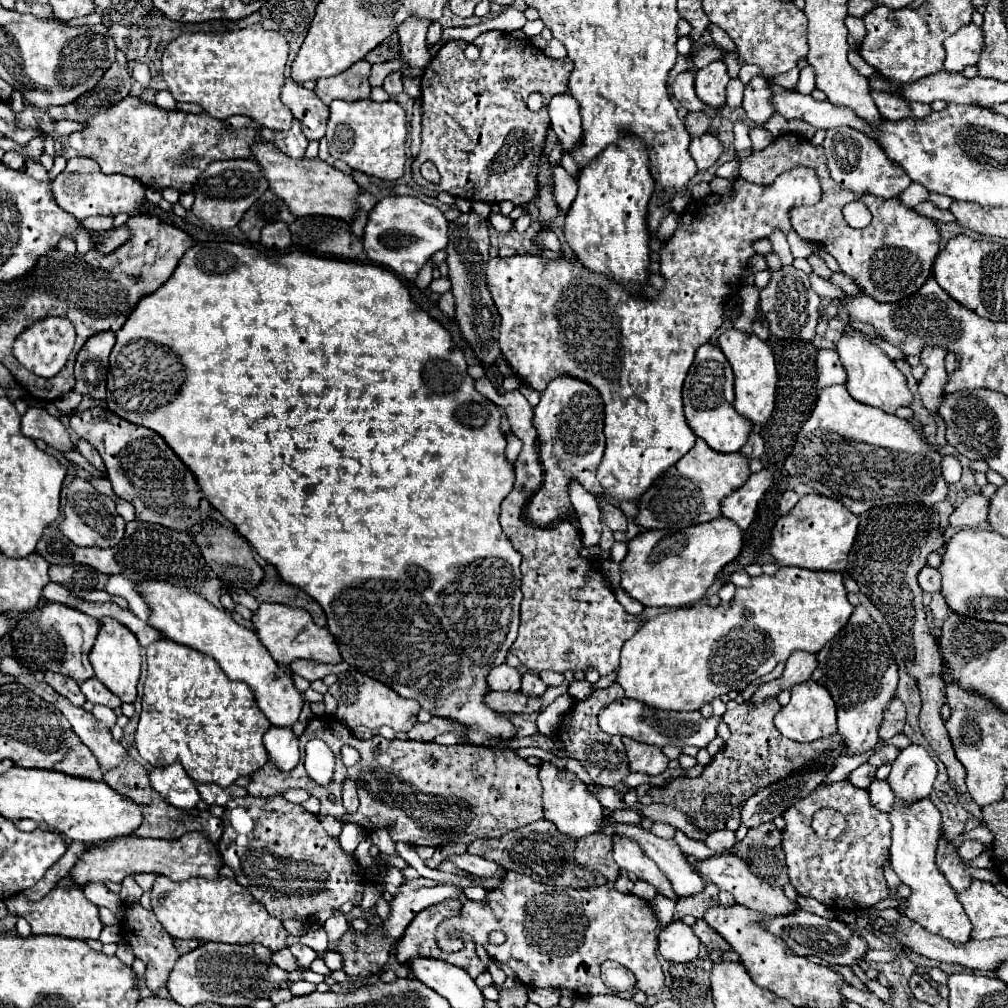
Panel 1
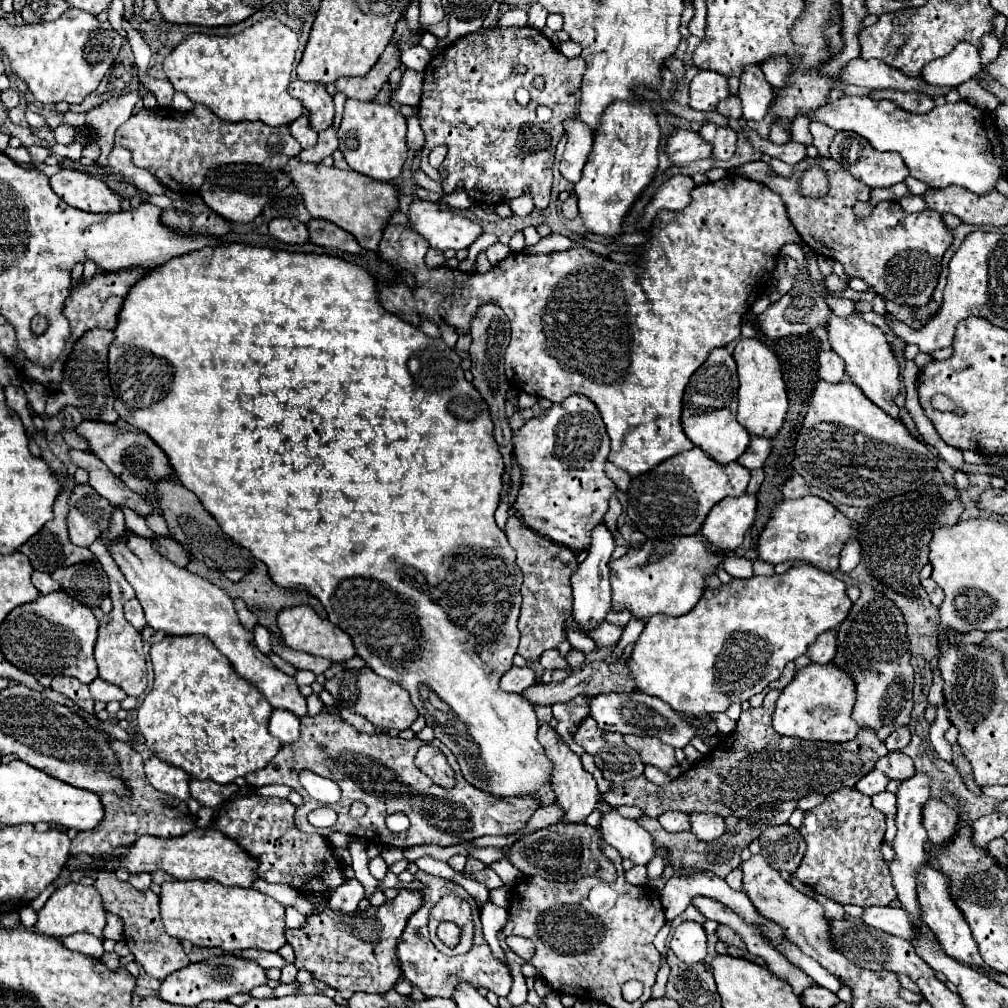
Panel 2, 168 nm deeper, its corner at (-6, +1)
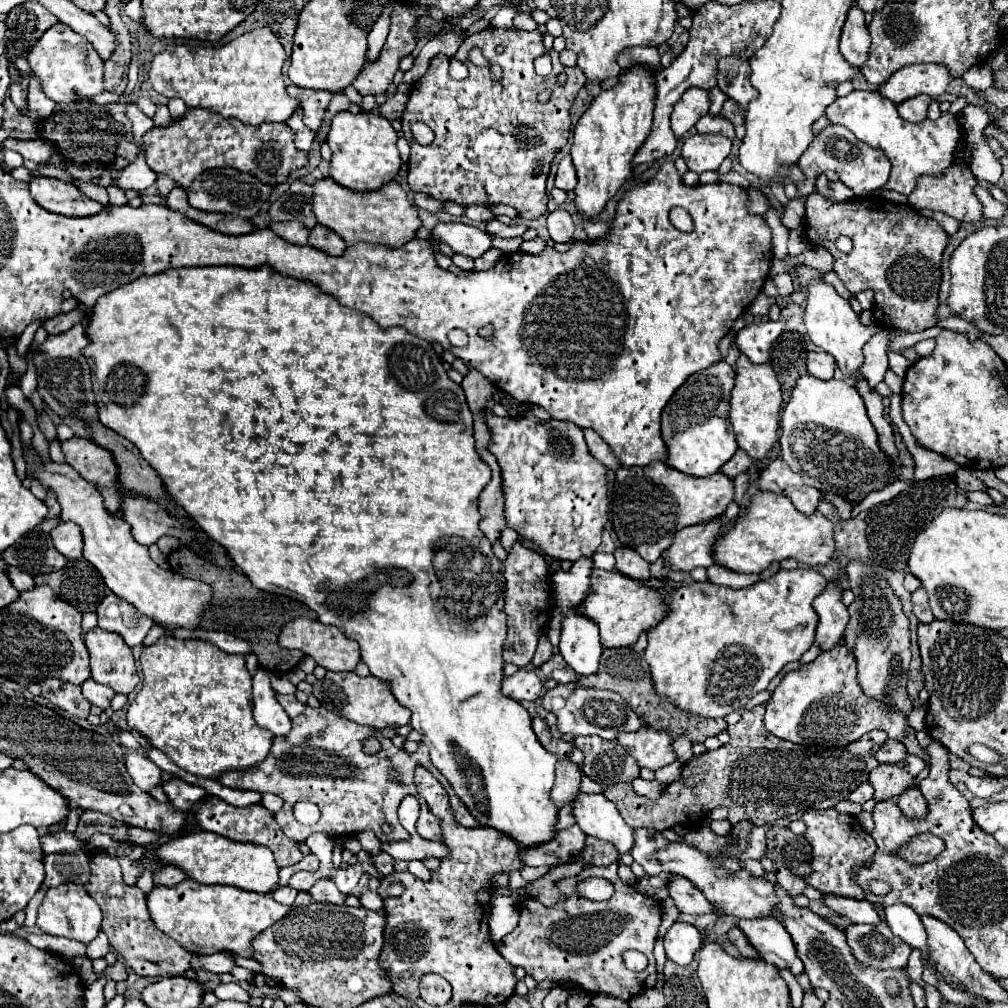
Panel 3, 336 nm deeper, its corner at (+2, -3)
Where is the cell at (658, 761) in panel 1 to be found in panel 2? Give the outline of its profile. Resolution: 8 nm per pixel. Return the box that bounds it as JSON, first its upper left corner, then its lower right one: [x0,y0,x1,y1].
[624,736,678,772]

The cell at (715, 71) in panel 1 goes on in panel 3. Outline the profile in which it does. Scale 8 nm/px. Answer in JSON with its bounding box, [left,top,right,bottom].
[670,90,708,138]

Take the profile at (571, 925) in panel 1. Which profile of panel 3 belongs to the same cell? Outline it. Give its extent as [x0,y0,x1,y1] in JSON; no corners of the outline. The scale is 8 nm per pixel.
[498,864,662,1000]

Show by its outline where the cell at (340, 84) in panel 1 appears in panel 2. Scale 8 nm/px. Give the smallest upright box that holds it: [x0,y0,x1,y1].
[336,42,400,100]

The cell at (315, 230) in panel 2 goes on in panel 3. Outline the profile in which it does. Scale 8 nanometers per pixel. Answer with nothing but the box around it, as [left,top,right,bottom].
[308,224,346,256]

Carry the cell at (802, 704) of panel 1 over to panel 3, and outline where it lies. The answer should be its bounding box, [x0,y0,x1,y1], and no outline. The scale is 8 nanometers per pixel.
[764,640,908,746]

